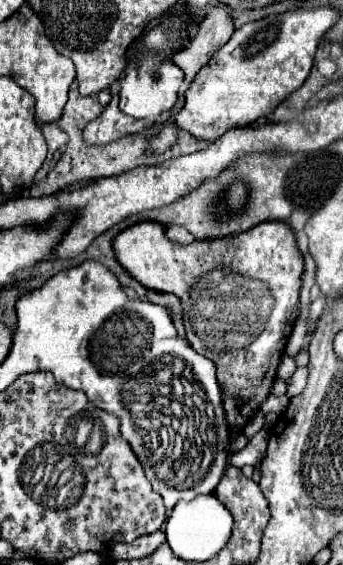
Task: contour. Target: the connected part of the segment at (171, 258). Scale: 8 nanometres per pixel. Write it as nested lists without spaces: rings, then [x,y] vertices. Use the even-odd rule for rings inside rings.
[[[140,222],[116,236],[114,252],[118,262],[142,286],[156,292],[176,294],[182,300],[186,336],[198,354],[216,364],[230,432],[240,432],[270,394],[280,356],[284,354],[288,336],[298,316],[300,276],[304,272],[304,262],[290,226],[284,222],[262,222],[244,234],[218,240],[194,240],[192,244],[182,246],[166,238],[162,224]]]

